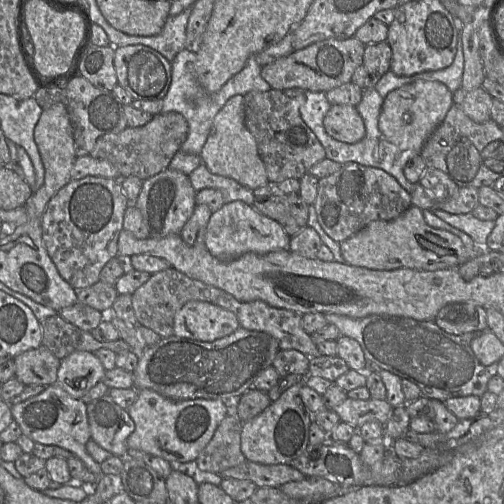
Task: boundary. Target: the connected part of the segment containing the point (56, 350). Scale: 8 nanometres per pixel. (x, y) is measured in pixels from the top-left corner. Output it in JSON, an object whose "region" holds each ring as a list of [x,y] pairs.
{"region":[[[56,314],[39,320],[42,330],[42,345],[60,360],[76,351],[94,352],[107,348],[115,353],[130,350],[123,340],[98,341],[89,331],[84,331]]]}

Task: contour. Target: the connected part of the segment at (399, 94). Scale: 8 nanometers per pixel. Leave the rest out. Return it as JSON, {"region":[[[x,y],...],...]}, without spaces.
{"region":[[[419,80],[388,93],[381,107],[378,128],[401,150],[421,150],[453,105],[452,92],[441,82]]]}

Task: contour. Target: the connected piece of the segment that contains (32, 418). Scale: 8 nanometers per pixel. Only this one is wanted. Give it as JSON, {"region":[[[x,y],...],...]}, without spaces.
{"region":[[[58,384],[47,386],[40,394],[11,406],[13,419],[21,428],[22,434],[35,443],[59,446],[77,456],[96,477],[96,484],[105,475],[86,450],[86,443],[91,439],[87,416],[87,404],[75,399]]]}

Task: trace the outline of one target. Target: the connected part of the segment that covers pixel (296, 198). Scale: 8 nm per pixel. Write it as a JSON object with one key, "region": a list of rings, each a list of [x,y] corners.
{"region":[[[299,193],[256,197],[252,206],[277,221],[291,238],[308,226],[309,205]]]}

